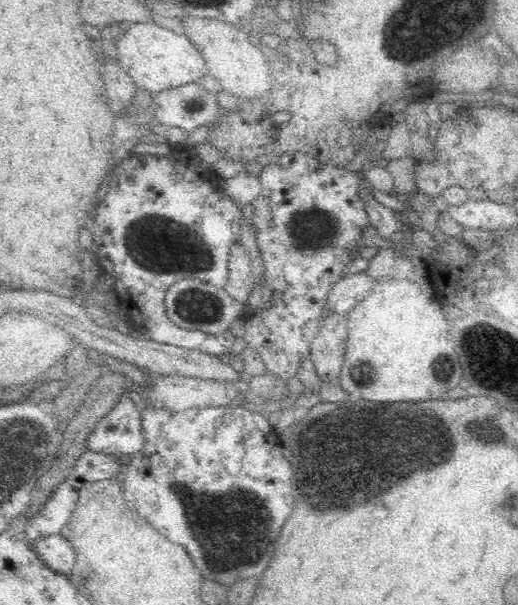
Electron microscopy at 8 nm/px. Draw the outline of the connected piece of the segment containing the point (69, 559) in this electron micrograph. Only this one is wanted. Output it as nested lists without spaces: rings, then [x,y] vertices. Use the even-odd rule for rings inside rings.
[[[66,532],[51,534],[37,539],[34,542],[34,551],[40,560],[57,574],[69,576],[71,568],[73,568],[75,561],[77,560],[76,552],[74,551],[73,545],[68,541]]]

